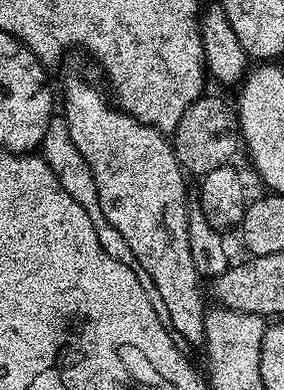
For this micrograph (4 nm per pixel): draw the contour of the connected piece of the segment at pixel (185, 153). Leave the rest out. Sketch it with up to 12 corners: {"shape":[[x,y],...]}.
{"shape":[[204,94],[173,125],[173,151],[196,178],[230,165],[239,117]]}

